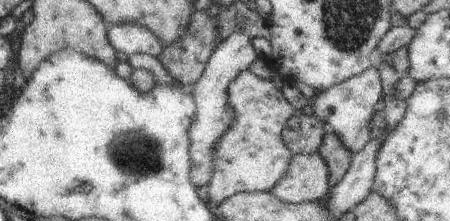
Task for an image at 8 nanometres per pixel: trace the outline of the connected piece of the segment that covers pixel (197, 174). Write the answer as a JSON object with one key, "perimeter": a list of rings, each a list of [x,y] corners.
{"perimeter":[[[234,32],[217,44],[206,63],[204,72],[196,85],[190,88],[197,111],[195,122],[188,131],[191,147],[191,179],[198,192],[204,190],[211,179],[214,163],[213,148],[219,138],[231,127],[235,111],[227,102],[227,88],[242,71],[248,71],[250,64],[260,55],[253,47],[252,39],[245,32]]]}

